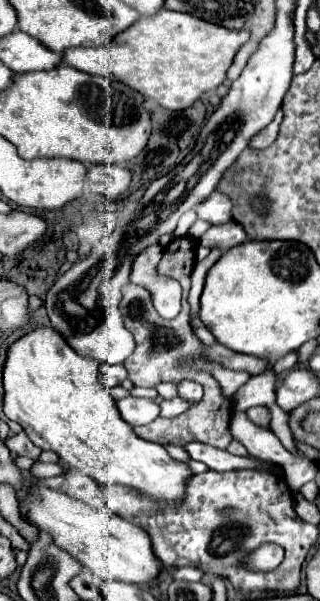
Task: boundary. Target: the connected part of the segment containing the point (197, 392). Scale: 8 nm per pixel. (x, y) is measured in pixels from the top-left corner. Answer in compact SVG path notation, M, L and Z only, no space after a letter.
M181 380L181 382L177 384L177 388L179 388L179 396L181 396L181 398L187 398L187 400L195 400L195 402L199 402L201 396L203 396L203 386L197 384L197 382Z

